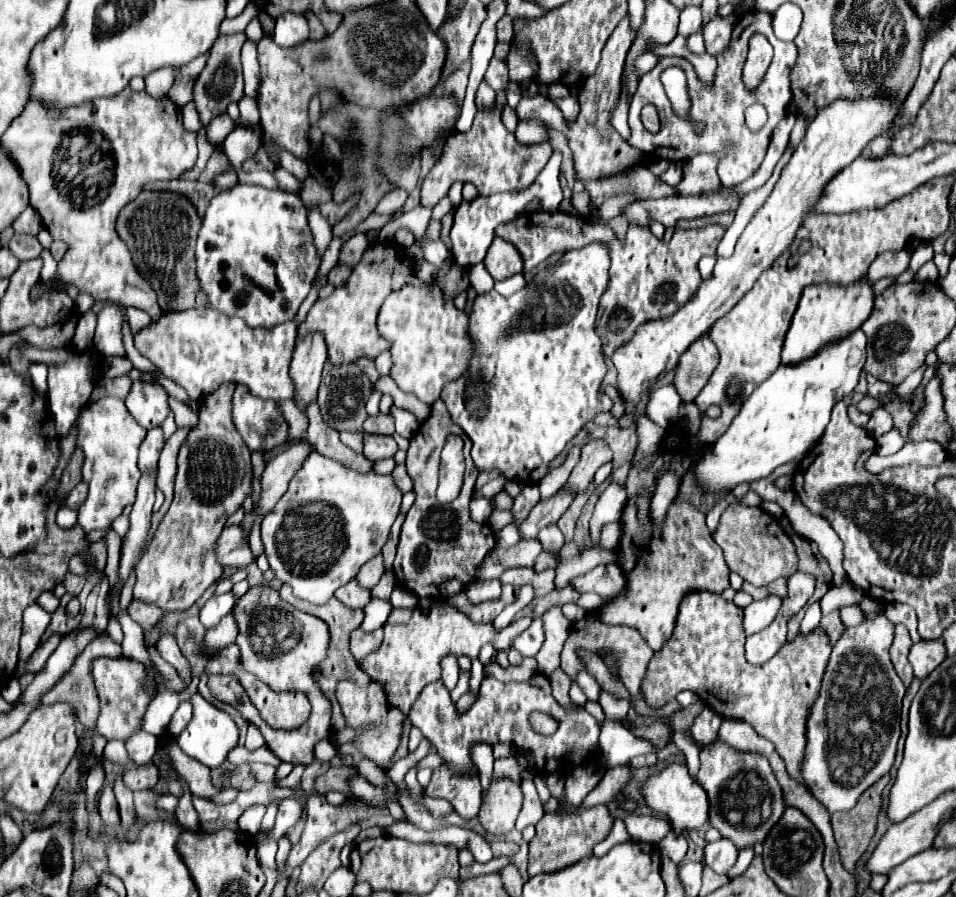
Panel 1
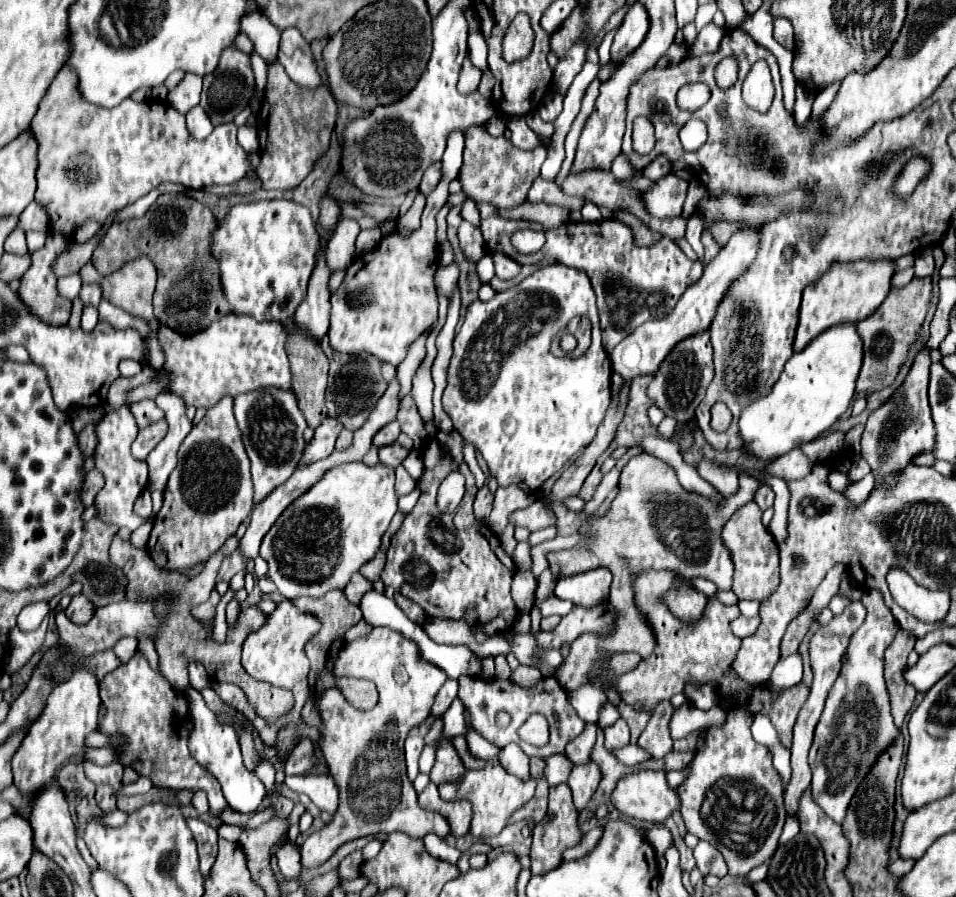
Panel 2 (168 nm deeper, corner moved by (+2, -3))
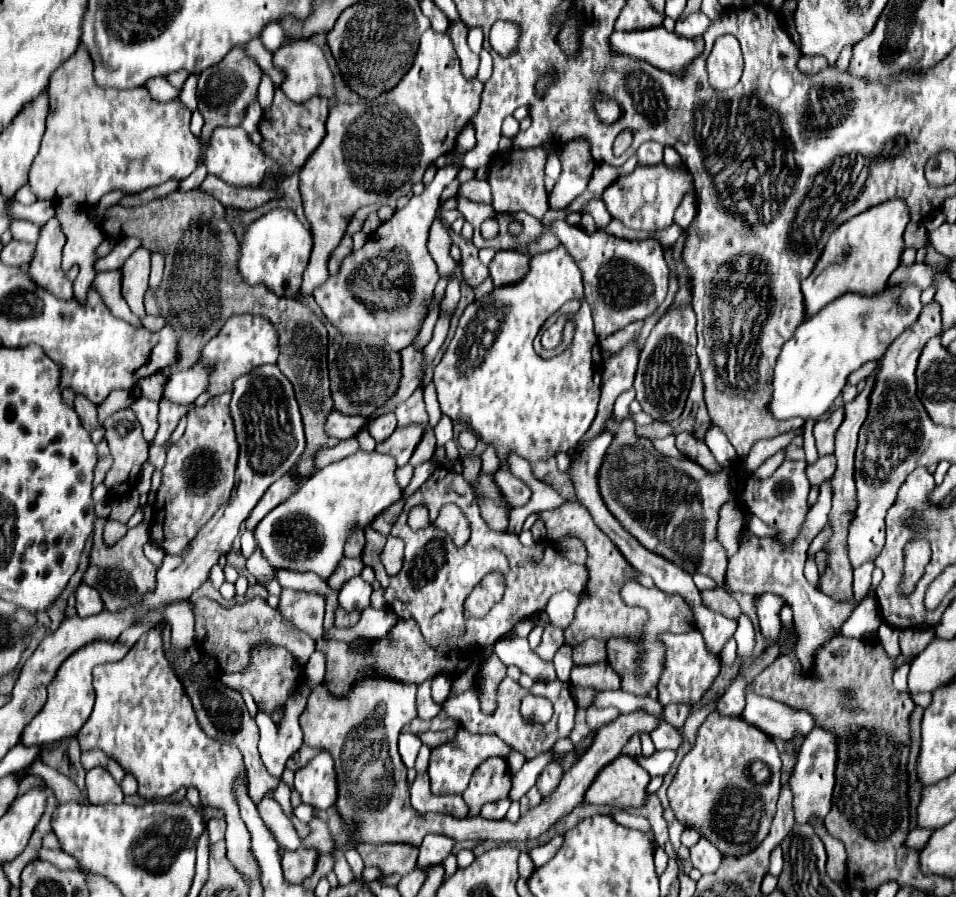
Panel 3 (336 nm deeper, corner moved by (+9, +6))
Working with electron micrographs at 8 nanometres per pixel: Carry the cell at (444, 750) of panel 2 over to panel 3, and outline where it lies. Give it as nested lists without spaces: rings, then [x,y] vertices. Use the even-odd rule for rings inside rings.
[[[459,728],[453,740],[441,744],[439,748],[433,748],[431,752],[433,752],[433,760],[429,760],[429,770],[427,770],[431,778],[431,792],[435,796],[441,796],[441,794],[463,794],[473,770],[481,762],[485,762],[491,756],[507,756],[511,748],[493,734],[471,734]]]

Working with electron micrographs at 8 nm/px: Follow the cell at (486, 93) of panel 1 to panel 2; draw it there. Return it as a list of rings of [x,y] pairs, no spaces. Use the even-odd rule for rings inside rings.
[[[466,59],[464,65],[462,65],[462,71],[460,71],[460,77],[458,77],[458,89],[460,89],[460,93],[464,93],[464,95],[476,93],[478,83],[480,83],[480,77],[482,77],[482,71],[478,67],[474,67]]]

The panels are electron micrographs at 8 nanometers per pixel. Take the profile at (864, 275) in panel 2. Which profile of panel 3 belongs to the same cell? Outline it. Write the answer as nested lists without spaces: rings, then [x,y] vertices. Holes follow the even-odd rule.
[[[891,200],[885,204],[877,204],[841,224],[831,234],[815,270],[801,282],[807,316],[817,314],[823,306],[845,292],[877,294],[881,288],[885,288],[889,276],[901,262],[901,254],[905,248],[903,232],[909,220],[911,216],[907,204],[903,200]]]

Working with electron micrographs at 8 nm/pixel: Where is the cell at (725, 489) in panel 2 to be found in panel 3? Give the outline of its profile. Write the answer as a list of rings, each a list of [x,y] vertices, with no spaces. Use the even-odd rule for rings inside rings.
[[[669,436],[669,438],[663,438],[663,440],[659,440],[659,438],[653,438],[651,442],[653,442],[655,450],[659,450],[663,456],[681,458],[681,454],[679,454],[679,452],[677,452],[677,448],[675,448],[675,436]]]

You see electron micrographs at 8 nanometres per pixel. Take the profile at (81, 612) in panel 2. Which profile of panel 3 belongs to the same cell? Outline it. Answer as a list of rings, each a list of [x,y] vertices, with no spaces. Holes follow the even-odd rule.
[[[81,584],[79,590],[77,590],[77,604],[75,604],[75,608],[77,608],[77,612],[79,612],[81,618],[95,616],[95,614],[99,614],[99,612],[105,610],[99,592],[93,590],[87,584]]]

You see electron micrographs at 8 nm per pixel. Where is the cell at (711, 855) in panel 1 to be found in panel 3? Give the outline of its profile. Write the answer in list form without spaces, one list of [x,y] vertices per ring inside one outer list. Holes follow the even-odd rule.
[[[701,838],[691,848],[691,864],[701,874],[713,874],[721,864],[721,852],[717,852],[717,848],[713,848],[713,844],[709,844],[709,840]]]

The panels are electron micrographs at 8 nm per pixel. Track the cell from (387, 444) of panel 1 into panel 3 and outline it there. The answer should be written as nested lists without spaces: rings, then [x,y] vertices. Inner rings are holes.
[[[411,424],[411,426],[399,426],[389,440],[377,444],[377,452],[381,454],[391,454],[399,466],[405,466],[415,450],[415,446],[421,442],[425,432],[423,424]]]

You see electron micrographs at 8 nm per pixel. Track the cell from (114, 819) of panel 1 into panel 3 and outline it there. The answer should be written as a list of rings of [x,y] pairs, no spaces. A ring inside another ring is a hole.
[[[93,768],[87,772],[87,798],[89,802],[123,802],[123,790],[105,768]]]

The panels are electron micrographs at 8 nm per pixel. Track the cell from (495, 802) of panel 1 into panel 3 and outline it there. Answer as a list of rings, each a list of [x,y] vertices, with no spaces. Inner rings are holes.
[[[495,756],[485,760],[473,774],[467,790],[463,792],[463,800],[469,806],[469,816],[479,816],[479,810],[487,802],[499,802],[507,798],[511,790],[511,774],[505,758]]]

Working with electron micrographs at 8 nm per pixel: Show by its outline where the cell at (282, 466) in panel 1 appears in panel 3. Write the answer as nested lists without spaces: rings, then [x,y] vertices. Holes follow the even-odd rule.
[[[333,410],[327,416],[325,430],[329,436],[333,436],[337,440],[347,440],[347,438],[353,438],[359,430],[363,430],[365,424],[367,424],[365,416],[347,416],[347,414]]]

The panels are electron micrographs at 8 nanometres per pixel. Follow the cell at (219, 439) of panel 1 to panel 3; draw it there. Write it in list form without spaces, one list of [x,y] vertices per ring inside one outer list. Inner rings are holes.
[[[231,394],[211,398],[203,408],[193,408],[187,414],[187,430],[179,442],[167,452],[163,482],[153,504],[151,540],[169,554],[181,554],[199,528],[217,512],[235,486],[237,440],[229,412]]]

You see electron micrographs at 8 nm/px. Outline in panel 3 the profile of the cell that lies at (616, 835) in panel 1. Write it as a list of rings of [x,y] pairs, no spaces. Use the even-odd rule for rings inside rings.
[[[553,836],[547,844],[533,848],[533,850],[529,852],[529,856],[531,856],[531,860],[535,862],[535,866],[539,868],[539,866],[547,864],[547,862],[555,856],[555,852],[559,850],[559,846],[561,846],[561,844],[563,844],[563,836]]]

